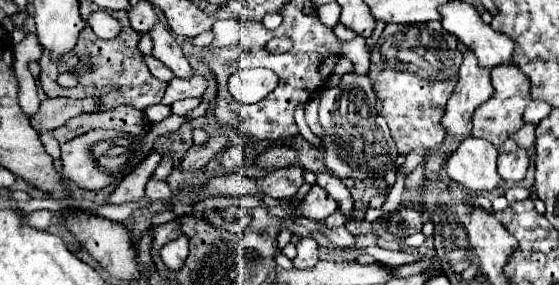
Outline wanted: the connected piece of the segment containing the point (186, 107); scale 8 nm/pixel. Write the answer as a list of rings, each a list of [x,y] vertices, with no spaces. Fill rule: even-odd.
[[[186,98],[186,100],[178,100],[172,104],[172,112],[178,116],[186,116],[188,112],[192,112],[196,106],[200,104],[200,98]]]

